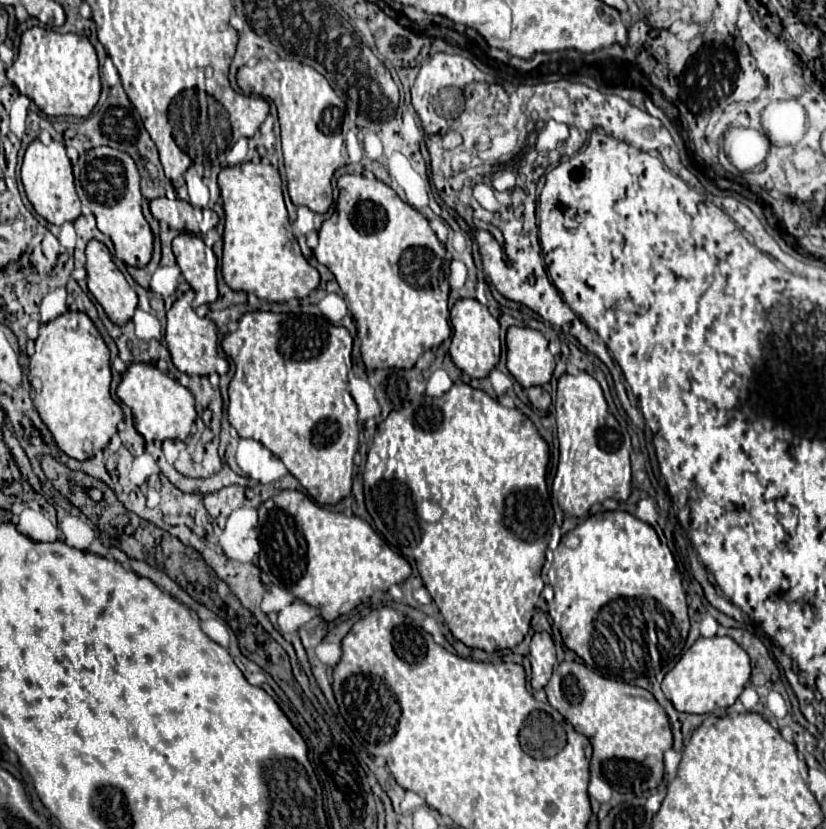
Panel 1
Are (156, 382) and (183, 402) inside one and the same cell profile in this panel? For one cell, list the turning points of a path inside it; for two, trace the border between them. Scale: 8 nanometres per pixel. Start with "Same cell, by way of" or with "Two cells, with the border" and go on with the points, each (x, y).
Same cell, by way of (169, 396)

